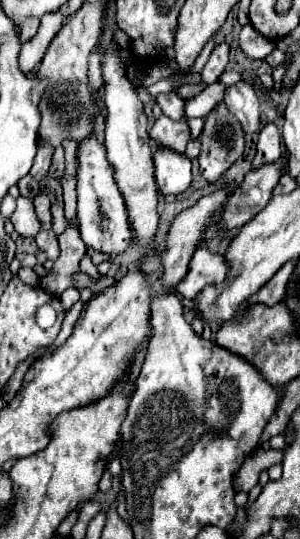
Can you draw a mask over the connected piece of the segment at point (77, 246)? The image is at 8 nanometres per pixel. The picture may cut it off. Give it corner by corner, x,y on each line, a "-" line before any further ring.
66,225
64,233
58,235
60,255
46,277
40,279
40,287
60,297
68,287
74,287
74,275
80,273
80,259
86,255
86,243
78,235
78,225

